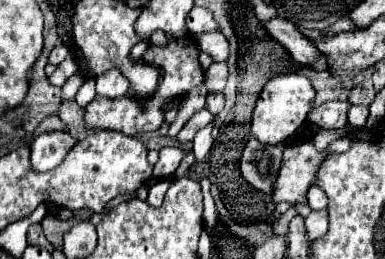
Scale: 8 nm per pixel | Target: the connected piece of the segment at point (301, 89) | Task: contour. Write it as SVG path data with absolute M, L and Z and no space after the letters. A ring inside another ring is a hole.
M297 72L275 76L273 80L269 80L265 84L265 88L259 94L259 100L255 104L255 112L253 112L253 120L251 120L253 136L263 144L279 144L279 142L287 140L305 122L305 118L313 106L313 98L315 98L315 90L307 76L297 74Z

